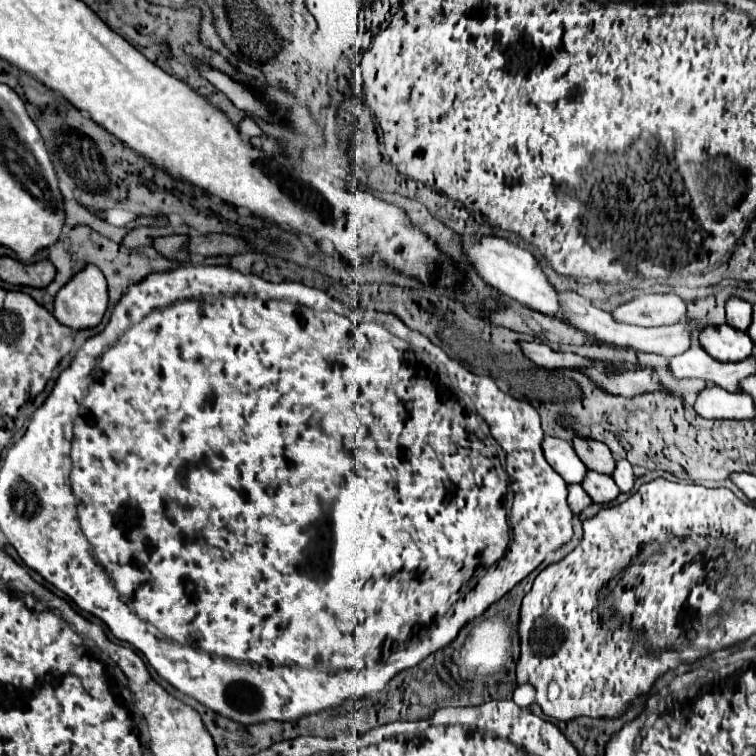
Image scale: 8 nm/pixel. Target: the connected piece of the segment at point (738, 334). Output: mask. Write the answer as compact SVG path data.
M728 325L708 327L708 331L700 335L700 345L706 349L708 355L724 363L744 361L754 351L754 343L744 331L736 331Z

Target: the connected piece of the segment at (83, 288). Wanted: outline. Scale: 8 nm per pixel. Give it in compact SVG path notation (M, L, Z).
M88 265L84 271L80 271L80 275L70 279L54 301L54 317L72 331L100 325L106 309L106 279L94 265Z

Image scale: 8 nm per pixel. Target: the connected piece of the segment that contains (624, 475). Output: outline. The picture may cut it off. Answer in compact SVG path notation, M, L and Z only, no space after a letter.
M616 461L616 471L614 471L612 479L616 481L616 485L620 487L622 493L628 493L628 491L634 487L632 465L630 465L628 461Z

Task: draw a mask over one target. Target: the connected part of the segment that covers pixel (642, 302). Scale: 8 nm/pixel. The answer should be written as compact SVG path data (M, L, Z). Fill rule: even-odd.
M672 293L642 295L614 309L612 315L618 321L638 327L662 327L686 317L686 301Z

